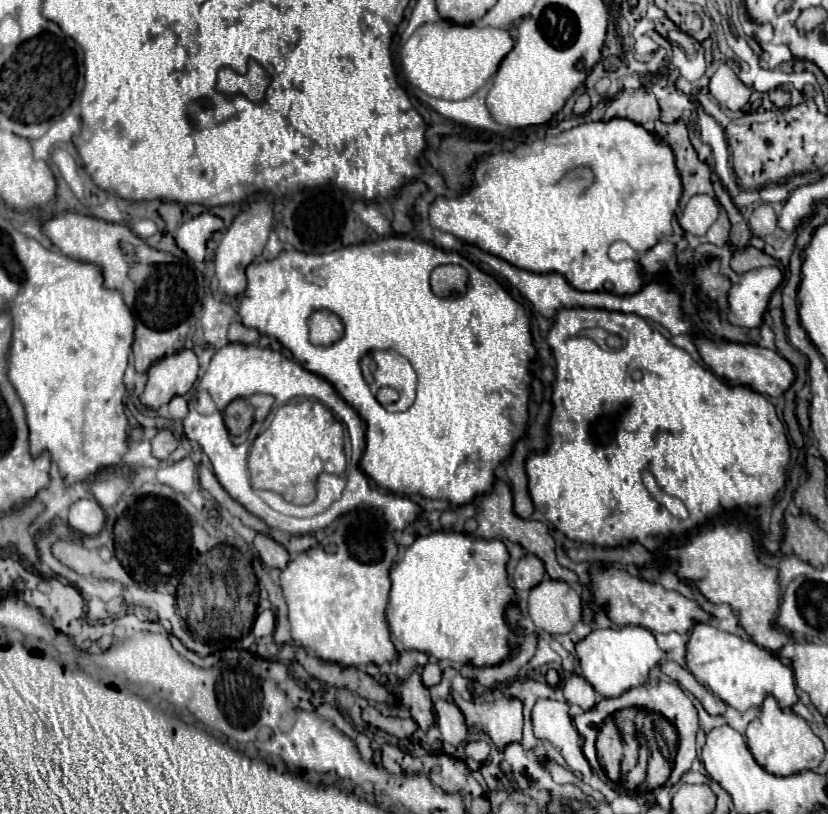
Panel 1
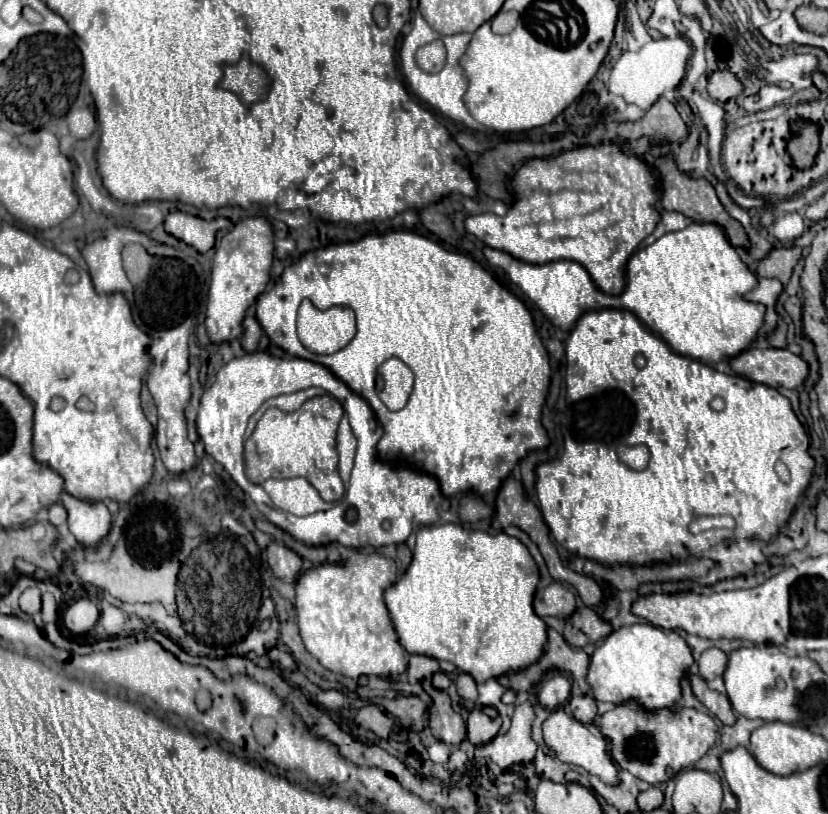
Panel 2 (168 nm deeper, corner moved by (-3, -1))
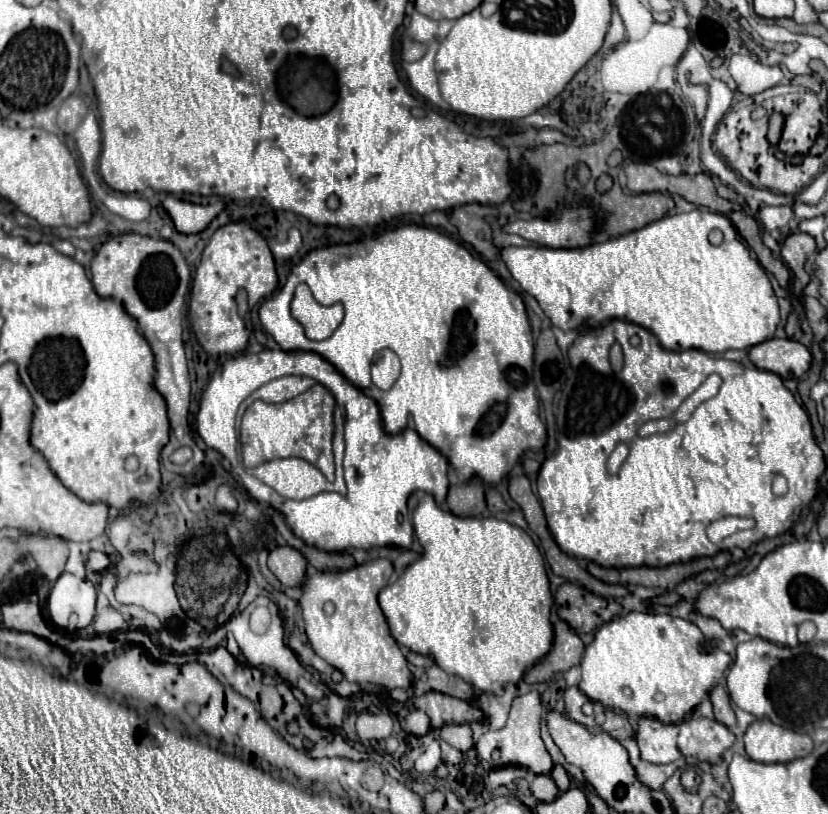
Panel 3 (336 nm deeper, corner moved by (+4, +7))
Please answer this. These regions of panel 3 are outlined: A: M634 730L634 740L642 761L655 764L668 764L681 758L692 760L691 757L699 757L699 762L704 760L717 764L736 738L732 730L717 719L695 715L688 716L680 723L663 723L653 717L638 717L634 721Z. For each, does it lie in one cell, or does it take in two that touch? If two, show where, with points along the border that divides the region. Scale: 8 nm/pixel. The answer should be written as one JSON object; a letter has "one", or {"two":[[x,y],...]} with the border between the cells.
{"A":"one"}

